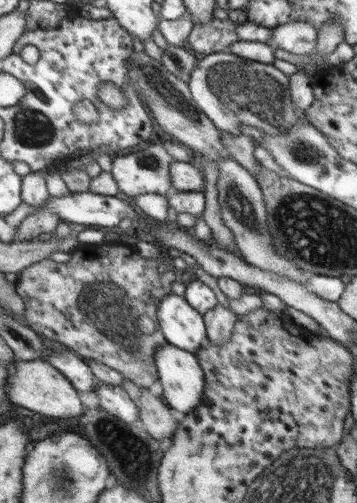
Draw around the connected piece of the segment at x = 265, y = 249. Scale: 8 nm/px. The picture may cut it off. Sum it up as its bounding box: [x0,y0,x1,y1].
[216,156,309,286]

